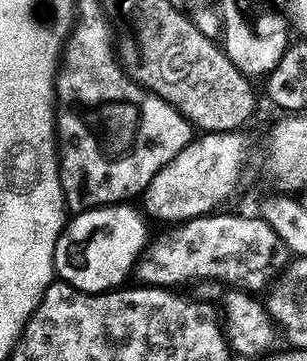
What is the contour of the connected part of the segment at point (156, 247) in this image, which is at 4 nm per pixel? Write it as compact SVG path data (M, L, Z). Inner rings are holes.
M214 211L207 216L193 218L178 224L172 233L161 236L157 241L152 240L139 257L139 264L133 273L140 277L142 284L147 287L183 287L201 281L219 281L225 287L244 291L266 290L272 284L276 275L284 272L289 261L289 252L285 243L278 237L277 232L262 216L242 217L239 213Z

